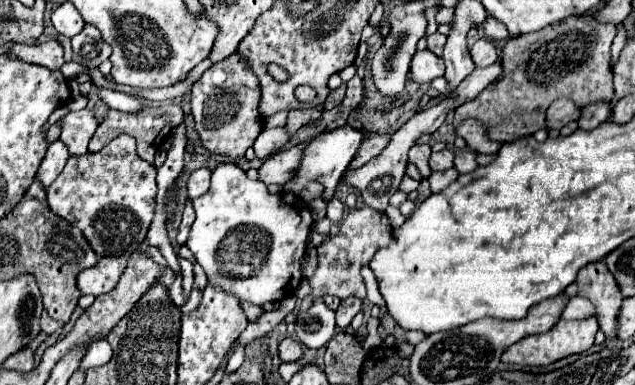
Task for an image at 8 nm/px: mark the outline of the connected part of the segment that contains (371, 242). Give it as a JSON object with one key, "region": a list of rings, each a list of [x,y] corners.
{"region":[[[371,207],[353,209],[345,217],[345,221],[339,225],[339,233],[317,247],[319,267],[313,273],[313,277],[309,279],[313,291],[303,301],[303,305],[309,305],[315,297],[323,297],[323,295],[335,295],[339,299],[347,299],[347,297],[355,295],[359,299],[365,299],[367,289],[365,289],[363,277],[361,277],[361,269],[363,269],[363,265],[369,265],[373,255],[379,249],[387,247],[391,241],[393,241],[393,229],[391,229],[385,213],[375,211]]]}

